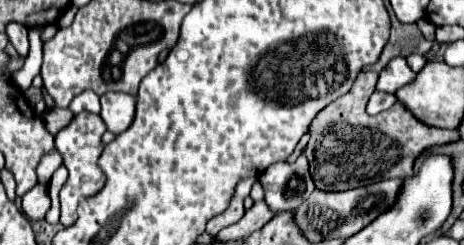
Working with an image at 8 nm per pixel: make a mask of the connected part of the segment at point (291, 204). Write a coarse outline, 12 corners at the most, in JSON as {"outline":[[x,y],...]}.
{"outline":[[304,148],[260,176],[274,212],[294,210],[314,190]]}

